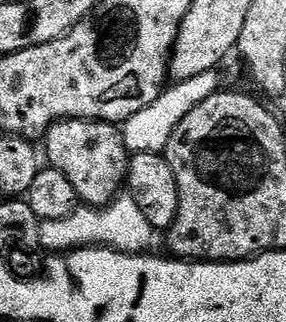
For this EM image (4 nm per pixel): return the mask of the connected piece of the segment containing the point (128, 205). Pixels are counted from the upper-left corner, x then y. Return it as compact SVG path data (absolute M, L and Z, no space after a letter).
M124 192L104 206L81 205L62 220L46 220L40 224L40 244L48 252L67 252L82 246L106 246L109 250L121 250L124 254L143 254L149 249L154 231L150 220L131 194Z

